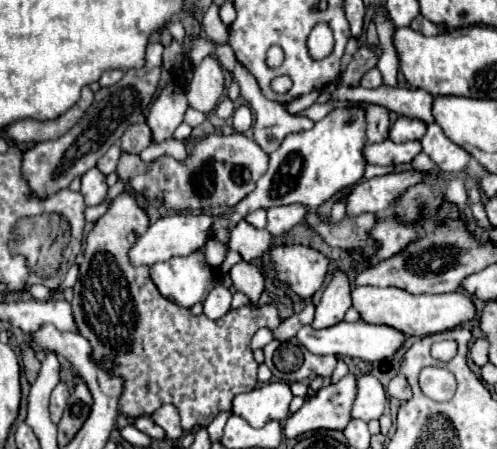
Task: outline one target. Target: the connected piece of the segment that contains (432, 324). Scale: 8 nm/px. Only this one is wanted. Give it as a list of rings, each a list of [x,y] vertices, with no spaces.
[[[356,286],[352,290],[354,308],[360,312],[362,320],[368,324],[384,324],[400,330],[406,336],[428,336],[452,330],[464,322],[474,320],[476,306],[466,292],[452,294],[410,294],[400,288],[378,288],[378,286]]]

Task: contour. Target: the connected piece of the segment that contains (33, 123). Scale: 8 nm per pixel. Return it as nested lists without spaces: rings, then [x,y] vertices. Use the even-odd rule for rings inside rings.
[[[86,86],[82,90],[80,102],[76,106],[72,106],[60,118],[48,120],[48,122],[40,122],[40,120],[18,120],[18,122],[14,122],[14,124],[10,124],[6,128],[6,134],[16,144],[36,144],[36,142],[60,138],[62,134],[66,134],[84,116],[84,112],[90,108],[92,102],[94,102],[94,94]]]

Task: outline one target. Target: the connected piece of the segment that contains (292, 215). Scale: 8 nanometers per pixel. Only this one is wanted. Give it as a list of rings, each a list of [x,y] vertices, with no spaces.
[[[288,204],[288,206],[276,206],[268,210],[268,226],[266,230],[272,236],[282,236],[296,224],[300,224],[306,216],[308,208],[304,204]]]

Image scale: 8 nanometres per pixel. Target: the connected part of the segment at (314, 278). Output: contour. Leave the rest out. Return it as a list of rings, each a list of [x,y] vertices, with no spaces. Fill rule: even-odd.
[[[280,244],[272,248],[272,260],[278,276],[290,284],[300,298],[312,298],[314,292],[324,284],[328,272],[328,258],[304,244]]]

